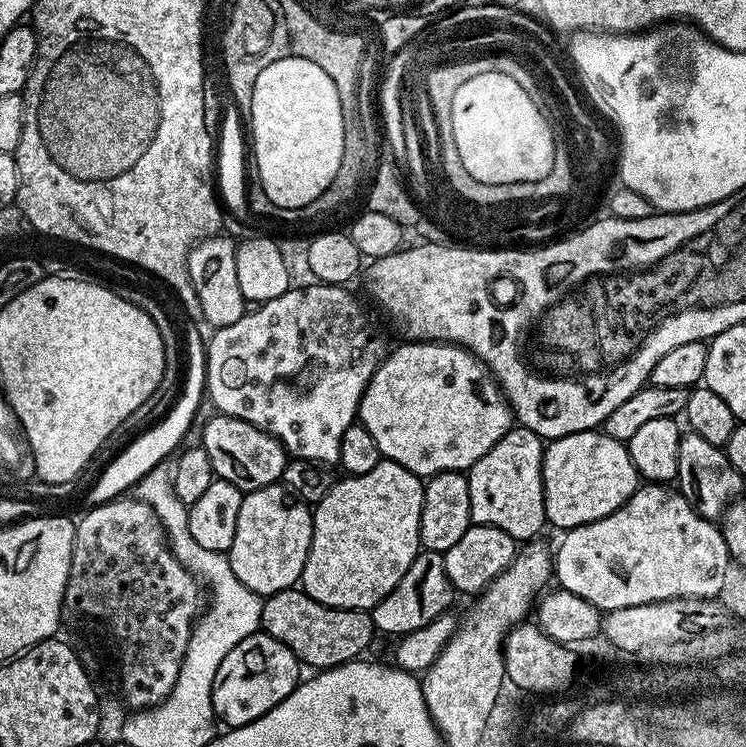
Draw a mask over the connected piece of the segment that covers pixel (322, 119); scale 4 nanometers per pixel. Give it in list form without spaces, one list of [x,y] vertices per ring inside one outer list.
[[[284,57],[281,61],[270,62],[270,66],[266,66],[266,70],[262,70],[262,74],[258,74],[258,78],[252,87],[252,115],[250,117],[252,142],[250,138],[250,148],[251,151],[252,148],[256,151],[254,170],[260,175],[262,190],[266,192],[266,196],[270,198],[274,206],[280,208],[305,207],[308,203],[314,202],[314,198],[318,198],[318,194],[322,194],[322,190],[326,190],[326,186],[330,186],[330,182],[334,182],[334,178],[338,174],[338,166],[342,166],[342,150],[346,143],[344,139],[344,123],[342,122],[343,105],[342,89],[334,86],[334,78],[330,78],[330,74],[326,74],[326,70],[322,70],[321,66],[307,61],[306,58]]]

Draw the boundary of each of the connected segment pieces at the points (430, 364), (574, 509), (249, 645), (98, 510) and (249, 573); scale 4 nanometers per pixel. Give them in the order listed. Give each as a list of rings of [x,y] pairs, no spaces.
[[[438,340],[403,342],[391,349],[377,366],[360,399],[358,423],[373,436],[381,457],[393,460],[416,476],[427,478],[439,472],[464,472],[482,458],[512,427],[512,409],[492,371],[467,348]]]
[[[593,430],[566,434],[557,440],[547,441],[542,464],[542,482],[547,523],[551,527],[553,524],[560,528],[559,530],[567,530],[614,514],[614,510],[618,510],[634,495],[642,483],[642,477],[630,458],[625,441],[610,438],[602,430]]]
[[[261,630],[250,638],[242,638],[242,642],[222,658],[218,674],[214,674],[212,705],[217,717],[223,723],[225,720],[232,730],[256,721],[296,689],[302,679],[300,667],[296,653],[267,632]]]
[[[117,498],[89,507],[89,512],[75,521],[76,533],[62,616],[67,623],[69,620],[80,628],[97,628],[108,639],[116,655],[116,680],[120,683],[120,696],[129,704],[129,709],[143,710],[161,704],[170,690],[174,690],[192,627],[206,607],[206,592],[196,575],[186,570],[186,566],[182,566],[182,562],[178,562],[172,553],[168,536],[154,510],[141,500],[126,499]]]
[[[283,483],[244,493],[238,530],[234,530],[232,549],[226,553],[240,581],[262,598],[295,589],[312,545],[312,513],[313,509],[296,499]]]

